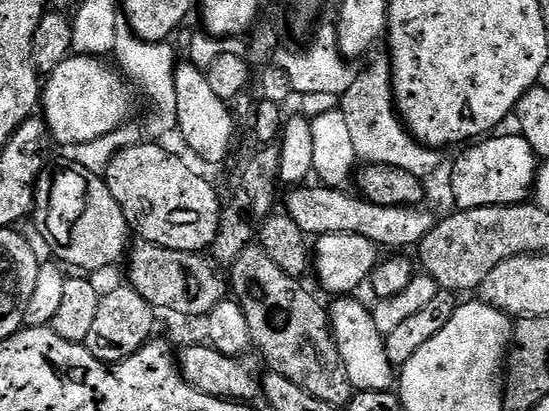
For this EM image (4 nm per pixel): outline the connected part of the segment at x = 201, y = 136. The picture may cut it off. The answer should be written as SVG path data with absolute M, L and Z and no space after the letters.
M190 62L176 65L174 86L177 95L177 132L188 148L209 164L226 160L235 138L235 120L228 103L210 89L206 73Z

